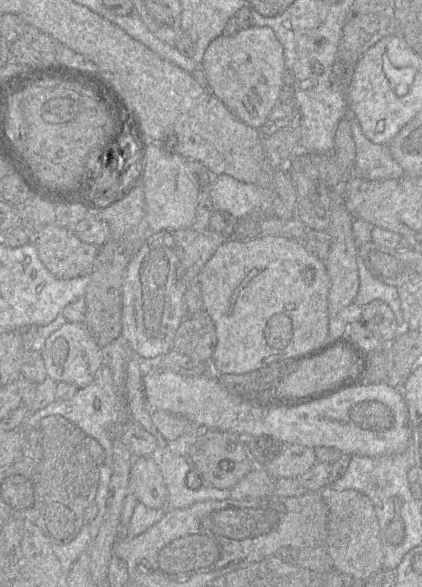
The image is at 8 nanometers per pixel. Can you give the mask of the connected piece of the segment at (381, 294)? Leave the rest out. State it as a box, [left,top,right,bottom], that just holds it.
[353,255,404,331]

